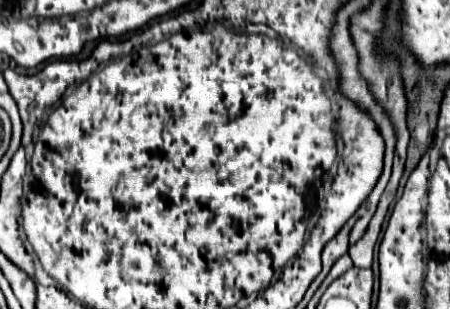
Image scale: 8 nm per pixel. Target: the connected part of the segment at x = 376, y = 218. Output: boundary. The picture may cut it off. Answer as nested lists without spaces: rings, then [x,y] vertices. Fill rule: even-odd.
[[[389,184],[389,188],[385,188],[381,200],[379,200],[379,206],[377,206],[377,212],[373,214],[365,234],[349,248],[349,256],[353,260],[353,264],[357,268],[371,268],[373,266],[373,248],[375,248],[375,242],[379,238],[379,232],[381,232],[381,224],[385,220],[385,214],[387,214],[387,208],[391,204],[395,196],[395,186]]]

